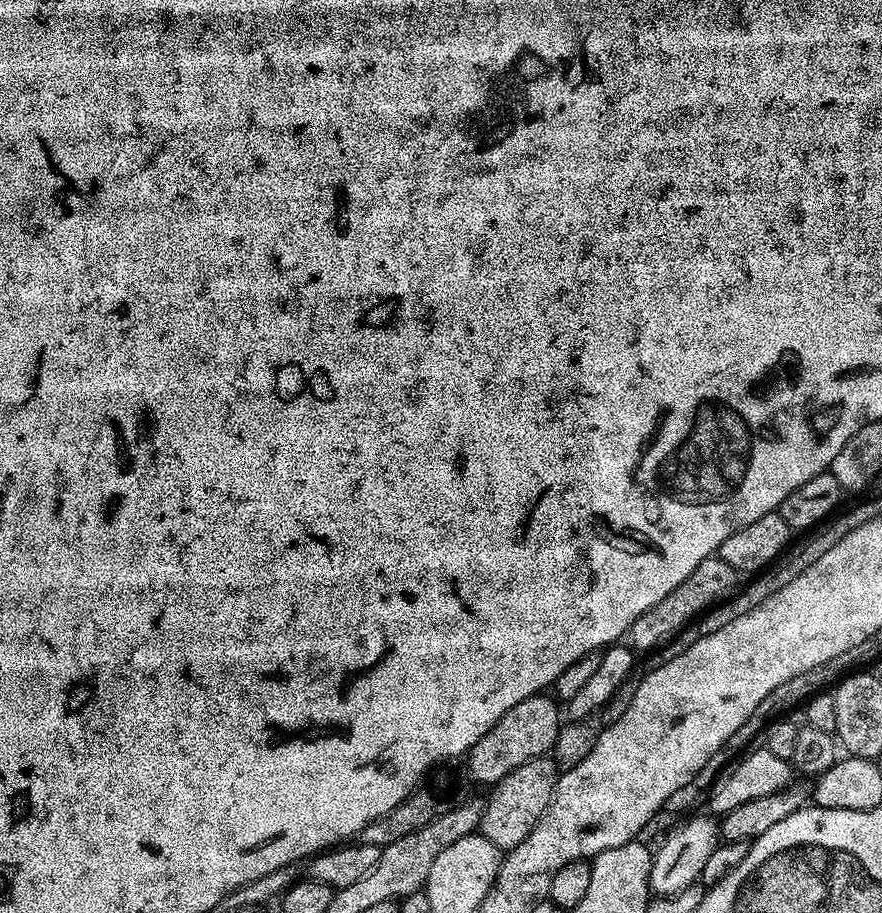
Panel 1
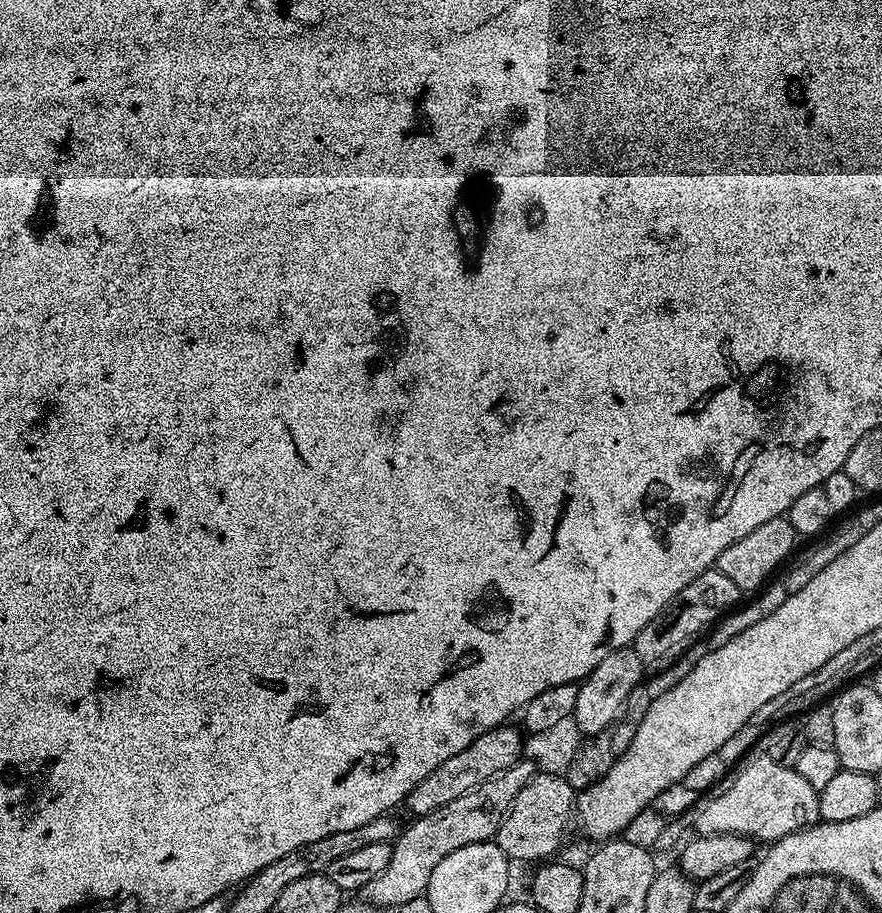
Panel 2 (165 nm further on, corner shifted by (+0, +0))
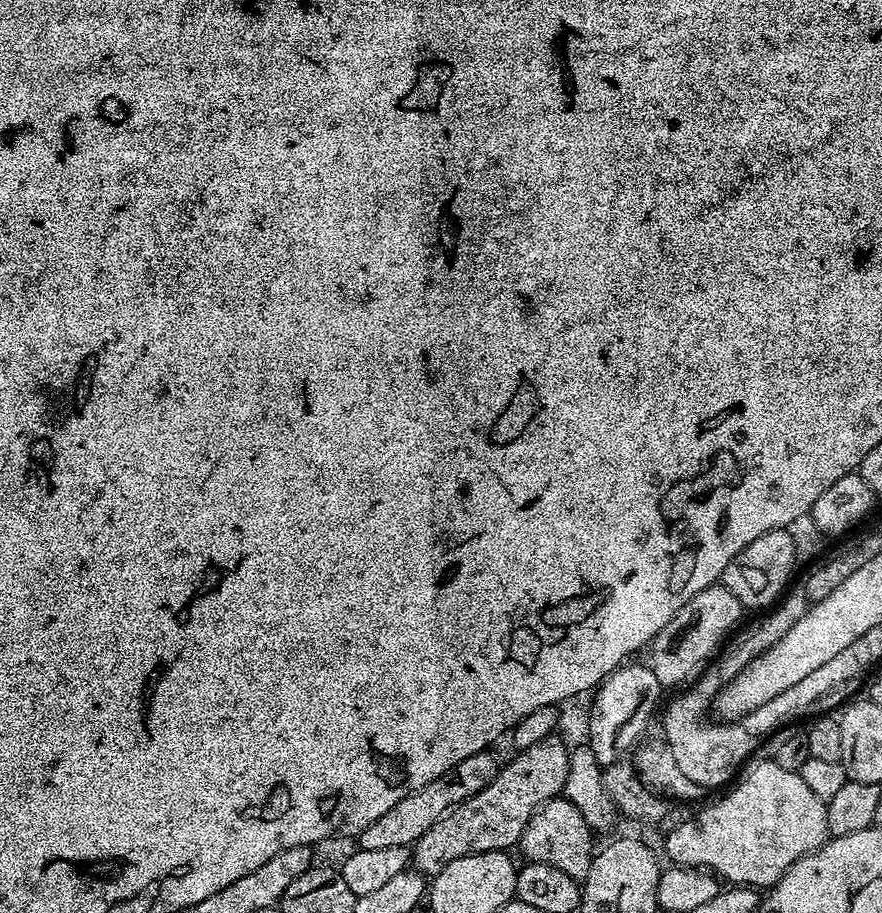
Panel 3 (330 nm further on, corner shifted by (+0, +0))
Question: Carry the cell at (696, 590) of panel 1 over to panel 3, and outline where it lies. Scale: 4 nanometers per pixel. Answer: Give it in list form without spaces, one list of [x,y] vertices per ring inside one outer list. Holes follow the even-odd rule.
[[[723,583],[711,584],[706,590],[694,594],[662,630],[647,645],[646,663],[651,668],[654,678],[658,678],[661,689],[683,689],[699,679],[710,661],[721,651],[722,645],[733,635],[740,623],[742,605]],[[738,623],[738,624],[736,624]],[[736,624],[736,625],[735,625]],[[733,627],[733,628],[732,628]]]

